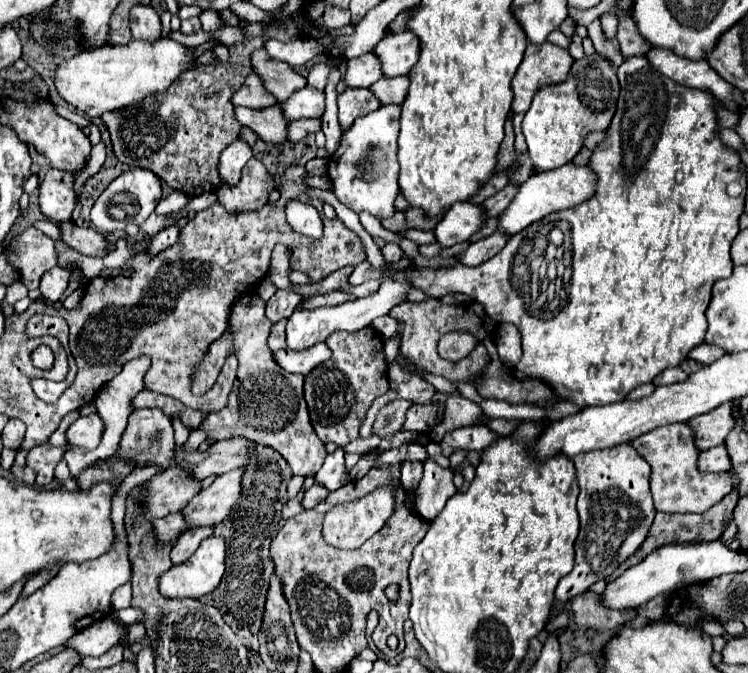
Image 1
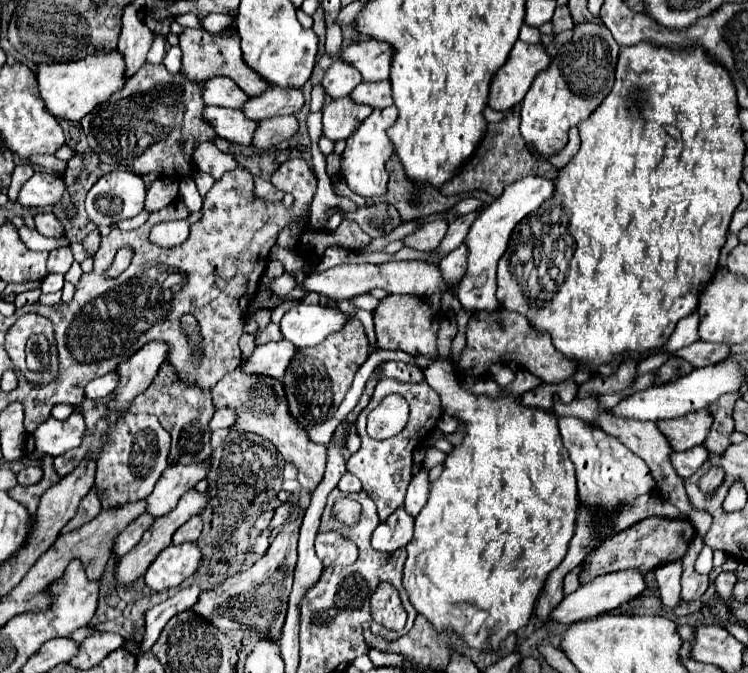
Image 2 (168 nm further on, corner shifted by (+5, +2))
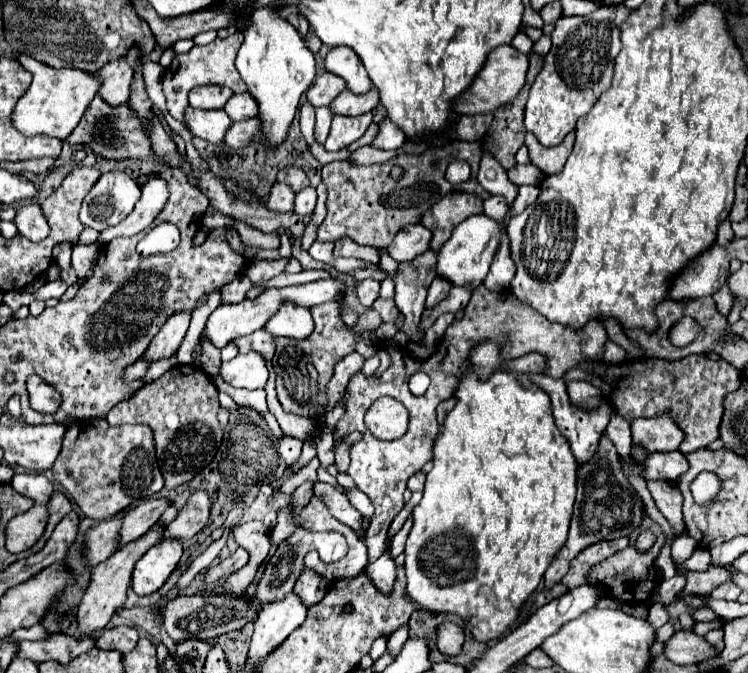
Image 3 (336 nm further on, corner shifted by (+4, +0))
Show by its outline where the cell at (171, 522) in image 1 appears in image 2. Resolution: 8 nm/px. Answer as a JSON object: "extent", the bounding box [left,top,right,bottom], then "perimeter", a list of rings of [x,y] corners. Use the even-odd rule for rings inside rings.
{"extent":[115,514,155,556],"perimeter":[[[143,514],[143,516],[139,516],[137,520],[133,520],[133,524],[129,524],[119,536],[117,536],[117,542],[115,542],[115,554],[119,554],[119,556],[123,556],[123,554],[127,554],[133,546],[137,546],[137,542],[141,542],[141,538],[143,538],[143,534],[145,534],[145,530],[149,530],[149,526],[155,522],[155,518],[149,514]]]}

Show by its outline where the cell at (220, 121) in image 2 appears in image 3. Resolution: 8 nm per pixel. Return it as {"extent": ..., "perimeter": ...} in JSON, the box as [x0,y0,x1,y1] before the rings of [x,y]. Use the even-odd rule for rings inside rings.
{"extent":[184,108,232,144],"perimeter":[[[186,108],[184,124],[192,136],[198,136],[212,144],[222,144],[226,128],[232,124],[224,110],[196,110]]]}

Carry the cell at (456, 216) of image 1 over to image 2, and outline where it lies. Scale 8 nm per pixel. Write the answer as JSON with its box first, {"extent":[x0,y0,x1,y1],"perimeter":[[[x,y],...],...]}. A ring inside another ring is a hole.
{"extent":[405,220,449,250],"perimeter":[[[439,220],[439,222],[427,222],[423,224],[423,228],[419,232],[415,232],[415,236],[407,236],[405,238],[405,246],[415,246],[417,250],[435,250],[441,240],[447,234],[449,224]]]}

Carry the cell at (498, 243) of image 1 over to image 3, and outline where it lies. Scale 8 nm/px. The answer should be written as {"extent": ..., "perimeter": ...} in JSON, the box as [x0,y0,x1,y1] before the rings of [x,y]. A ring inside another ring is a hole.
{"extent":[426,278,452,308],"perimeter":[[[442,278],[434,280],[434,282],[430,284],[430,288],[428,288],[426,308],[432,308],[432,306],[436,306],[438,302],[442,302],[442,300],[448,296],[450,288],[452,288],[452,286],[450,286],[450,282],[446,282],[446,280],[442,280]]]}

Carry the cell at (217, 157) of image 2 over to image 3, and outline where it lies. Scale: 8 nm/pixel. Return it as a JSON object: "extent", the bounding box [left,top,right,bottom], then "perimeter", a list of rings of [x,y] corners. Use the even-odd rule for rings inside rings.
{"extent":[162,32,246,122],"perimeter":[[[236,32],[226,40],[216,38],[206,46],[194,46],[190,52],[174,56],[172,64],[164,70],[162,90],[166,96],[166,108],[176,120],[182,122],[184,110],[188,106],[188,92],[200,84],[222,84],[228,86],[232,92],[246,92],[246,84],[242,84],[242,78],[238,76],[238,70],[234,66],[236,52],[242,46],[242,36],[244,36],[242,32]]]}

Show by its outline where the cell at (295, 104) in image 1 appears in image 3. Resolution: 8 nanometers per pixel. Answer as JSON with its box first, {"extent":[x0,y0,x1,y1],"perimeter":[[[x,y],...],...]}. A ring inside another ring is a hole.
{"extent":[224,92,258,120],"perimeter":[[[248,92],[232,94],[224,104],[224,112],[230,116],[230,120],[248,120],[258,114],[258,104]]]}

